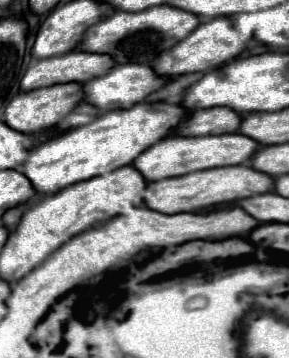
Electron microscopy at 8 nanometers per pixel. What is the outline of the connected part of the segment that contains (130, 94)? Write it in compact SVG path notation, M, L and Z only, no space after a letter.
M126 63L116 65L108 75L86 81L84 91L86 101L96 105L100 111L130 109L168 81L170 79L158 79L158 75L150 71L150 65Z

